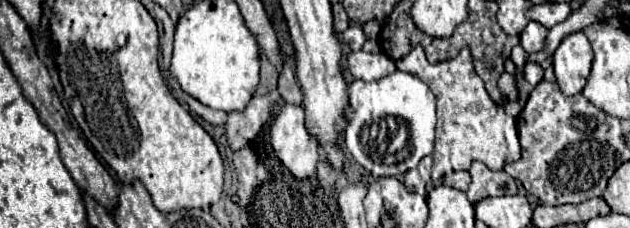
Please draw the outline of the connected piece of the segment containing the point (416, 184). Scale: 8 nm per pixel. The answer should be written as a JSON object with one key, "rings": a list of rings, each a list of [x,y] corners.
{"rings":[[[430,156],[424,157],[414,168],[404,174],[403,181],[408,192],[428,197],[429,191],[436,187],[436,183],[430,184]]]}

